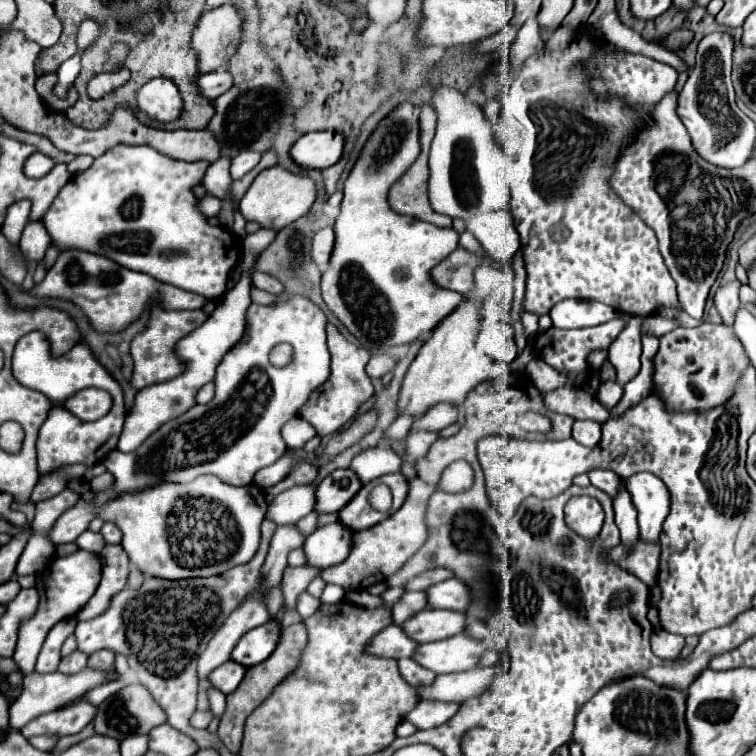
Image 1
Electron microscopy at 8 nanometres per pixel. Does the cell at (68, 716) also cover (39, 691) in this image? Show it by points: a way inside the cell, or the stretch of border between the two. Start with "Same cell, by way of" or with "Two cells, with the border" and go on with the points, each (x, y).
Two cells, with the border (23, 730), (27, 723), (32, 722), (39, 715), (56, 711), (58, 708), (63, 708), (74, 702)

